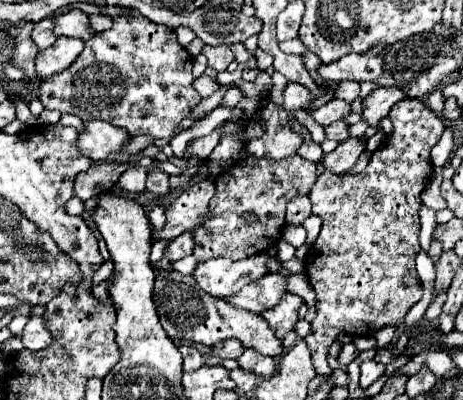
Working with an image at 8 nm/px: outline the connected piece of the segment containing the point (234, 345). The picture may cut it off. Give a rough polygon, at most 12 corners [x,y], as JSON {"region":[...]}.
{"region":[[227,340],[211,346],[211,354],[203,354],[205,364],[211,356],[239,358],[241,342]]}

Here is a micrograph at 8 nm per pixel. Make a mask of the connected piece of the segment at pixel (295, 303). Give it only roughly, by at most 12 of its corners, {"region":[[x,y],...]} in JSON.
{"region":[[285,294],[277,306],[263,310],[277,338],[285,338],[297,322],[303,300]]}

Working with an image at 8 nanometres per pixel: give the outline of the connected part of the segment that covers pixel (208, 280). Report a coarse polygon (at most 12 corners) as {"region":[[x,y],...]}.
{"region":[[267,254],[197,262],[191,276],[215,298],[267,274]]}

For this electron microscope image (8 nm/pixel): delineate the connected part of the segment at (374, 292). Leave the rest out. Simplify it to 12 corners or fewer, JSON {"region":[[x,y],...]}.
{"region":[[423,100],[359,176],[309,192],[323,228],[305,258],[307,342],[321,376],[339,334],[401,324],[415,258],[429,152]]}

